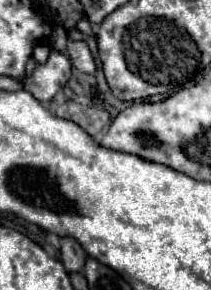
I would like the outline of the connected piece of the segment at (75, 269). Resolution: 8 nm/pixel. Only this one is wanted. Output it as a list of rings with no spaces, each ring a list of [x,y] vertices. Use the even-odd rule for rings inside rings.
[[[71,237],[61,239],[61,263],[67,273],[81,273],[85,267],[85,259],[87,255],[75,239]]]

